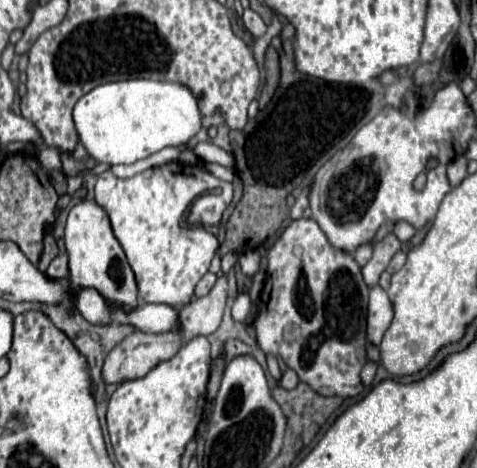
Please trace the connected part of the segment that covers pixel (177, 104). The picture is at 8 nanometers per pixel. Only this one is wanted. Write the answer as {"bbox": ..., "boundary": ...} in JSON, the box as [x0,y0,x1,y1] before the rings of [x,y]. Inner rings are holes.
{"bbox":[74,79,202,165],"boundary":[[[128,79],[98,85],[80,97],[74,107],[74,123],[90,157],[106,165],[128,165],[170,145],[188,147],[188,141],[202,129],[202,115],[196,97],[186,85]]]}

